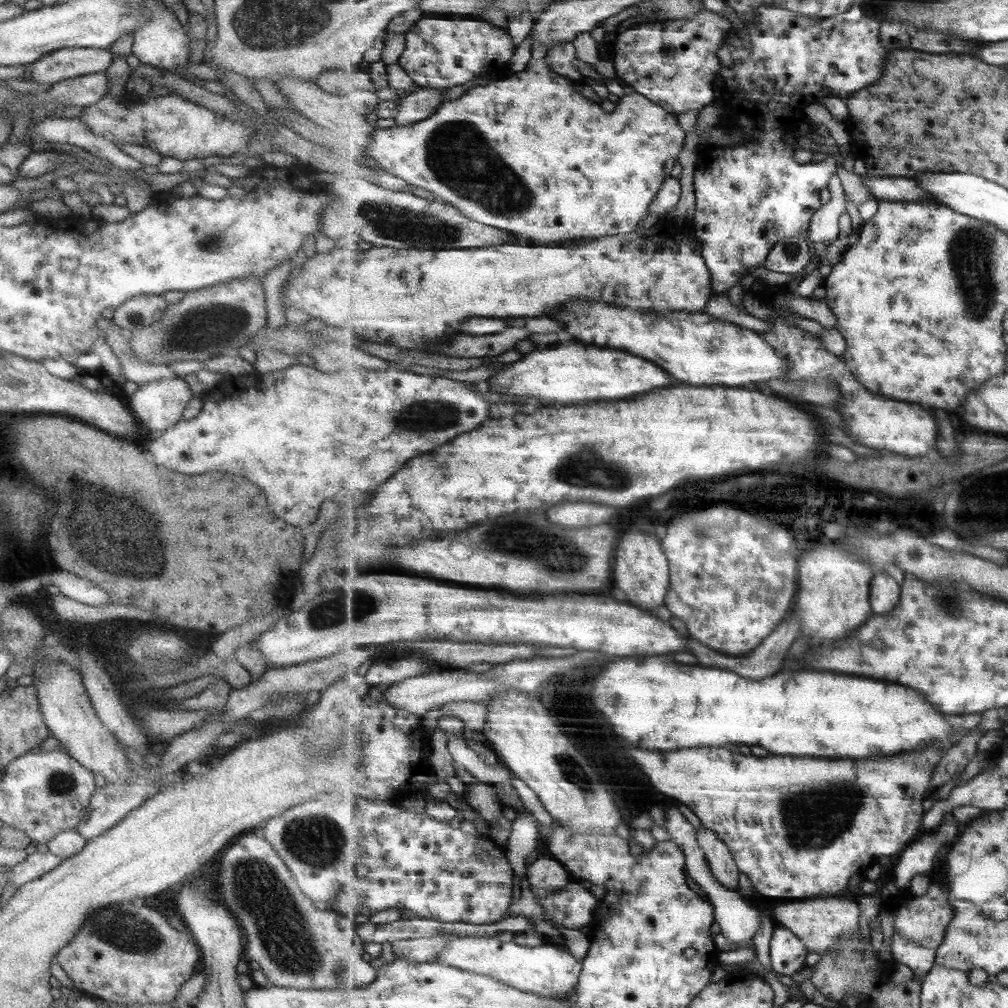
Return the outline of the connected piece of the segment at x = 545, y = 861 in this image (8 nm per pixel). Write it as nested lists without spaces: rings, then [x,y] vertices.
[[[551,854],[539,856],[536,861],[529,865],[527,880],[536,898],[549,896],[561,888],[564,891],[564,886],[578,881],[574,879],[567,866]]]

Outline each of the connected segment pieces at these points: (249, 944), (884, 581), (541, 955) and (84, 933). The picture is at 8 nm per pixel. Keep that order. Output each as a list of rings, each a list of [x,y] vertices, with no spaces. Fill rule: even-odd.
[[[261,832],[239,835],[232,842],[234,844],[228,846],[222,856],[218,877],[221,902],[242,922],[241,928],[246,932],[245,959],[258,962],[259,970],[267,976],[268,985],[300,990],[334,990],[367,987],[377,980],[379,970],[372,957],[375,950],[358,932],[361,918],[342,918],[327,907],[314,906],[312,899],[300,892],[291,870]]]
[[[881,572],[873,580],[873,609],[876,614],[894,612],[903,600],[903,586],[900,586],[889,573]]]
[[[450,934],[442,935],[449,940],[449,945],[436,961],[491,976],[526,993],[550,999],[574,997],[581,986],[585,960],[577,959],[565,946],[553,943],[535,947],[522,946],[516,941],[504,942],[499,936],[459,938]]]
[[[135,901],[95,910],[77,936],[55,956],[81,992],[120,1005],[172,1002],[178,989],[196,973],[201,958],[188,930],[176,930],[160,912]]]

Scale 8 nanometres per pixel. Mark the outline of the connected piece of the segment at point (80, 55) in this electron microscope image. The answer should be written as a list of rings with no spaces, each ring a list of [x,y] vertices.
[[[62,48],[31,64],[31,83],[54,85],[62,80],[106,72],[114,56],[106,49]]]

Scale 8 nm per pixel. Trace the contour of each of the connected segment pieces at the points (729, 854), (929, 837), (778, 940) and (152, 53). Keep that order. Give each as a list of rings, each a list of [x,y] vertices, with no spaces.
[[[704,825],[699,841],[709,858],[709,866],[724,886],[735,891],[740,888],[741,867],[731,848],[713,830]]]
[[[954,820],[950,823],[945,822],[936,832],[929,834],[921,834],[916,841],[911,844],[901,855],[900,862],[894,868],[895,878],[897,885],[901,888],[902,892],[909,891],[912,886],[912,880],[920,874],[930,875],[934,866],[936,866],[936,856],[942,850],[945,843],[953,842],[959,835],[957,830],[958,823]]]
[[[776,925],[770,943],[770,955],[774,970],[780,974],[799,979],[808,965],[808,947],[793,930]]]
[[[165,5],[164,7],[159,6],[159,8],[155,8],[149,15],[151,16],[149,21],[139,26],[133,34],[131,53],[138,57],[144,65],[166,71],[179,70],[184,77],[187,77],[186,62],[189,62],[190,39],[188,39],[185,27]]]

